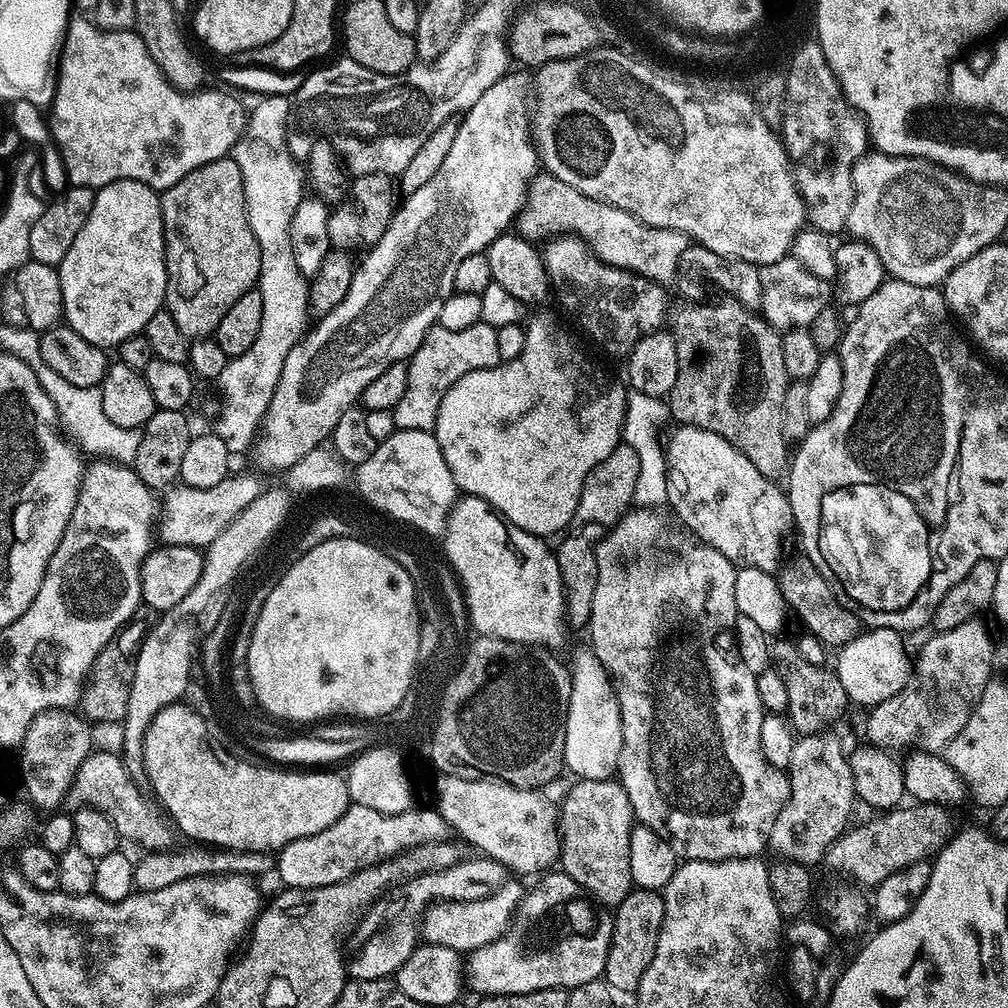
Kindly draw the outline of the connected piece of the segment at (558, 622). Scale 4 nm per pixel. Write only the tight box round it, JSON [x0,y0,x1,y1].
[442,495,566,650]

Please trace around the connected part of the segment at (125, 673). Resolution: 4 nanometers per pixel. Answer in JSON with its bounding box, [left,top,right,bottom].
[78,619,150,722]

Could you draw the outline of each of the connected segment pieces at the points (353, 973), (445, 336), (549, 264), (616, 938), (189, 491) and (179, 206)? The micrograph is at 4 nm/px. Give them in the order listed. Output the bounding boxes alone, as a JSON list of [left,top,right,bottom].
[[346,854,506,980],[390,322,501,432],[542,234,669,357],[603,887,663,993],[158,474,262,550],[160,155,260,338]]

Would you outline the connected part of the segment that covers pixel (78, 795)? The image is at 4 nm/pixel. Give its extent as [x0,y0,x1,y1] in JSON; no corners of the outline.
[63,751,173,850]

